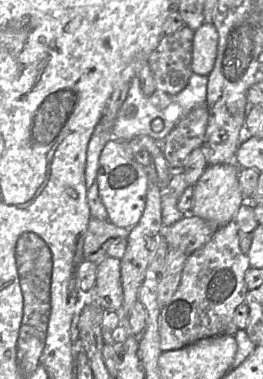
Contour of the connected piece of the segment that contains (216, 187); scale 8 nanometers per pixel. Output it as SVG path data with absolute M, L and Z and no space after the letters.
M235 163L208 165L193 187L193 206L188 214L202 218L217 229L228 224L245 202L238 181L240 169Z

